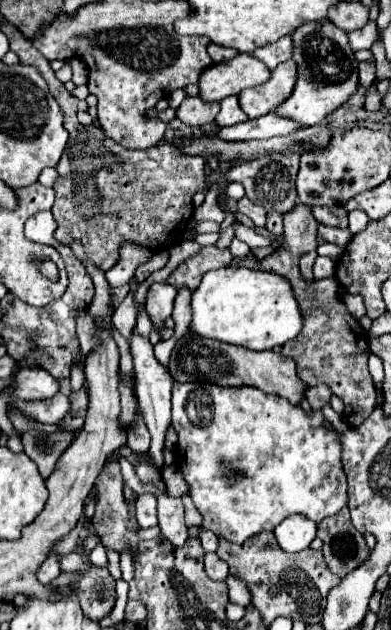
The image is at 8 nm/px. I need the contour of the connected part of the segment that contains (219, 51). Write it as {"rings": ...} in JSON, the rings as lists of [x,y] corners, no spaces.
{"rings":[[[214,43],[208,45],[208,55],[210,55],[210,59],[212,59],[214,63],[232,59],[236,53],[238,53],[238,51],[234,51],[234,49],[226,49],[226,47],[220,47],[220,45],[214,45]]]}

